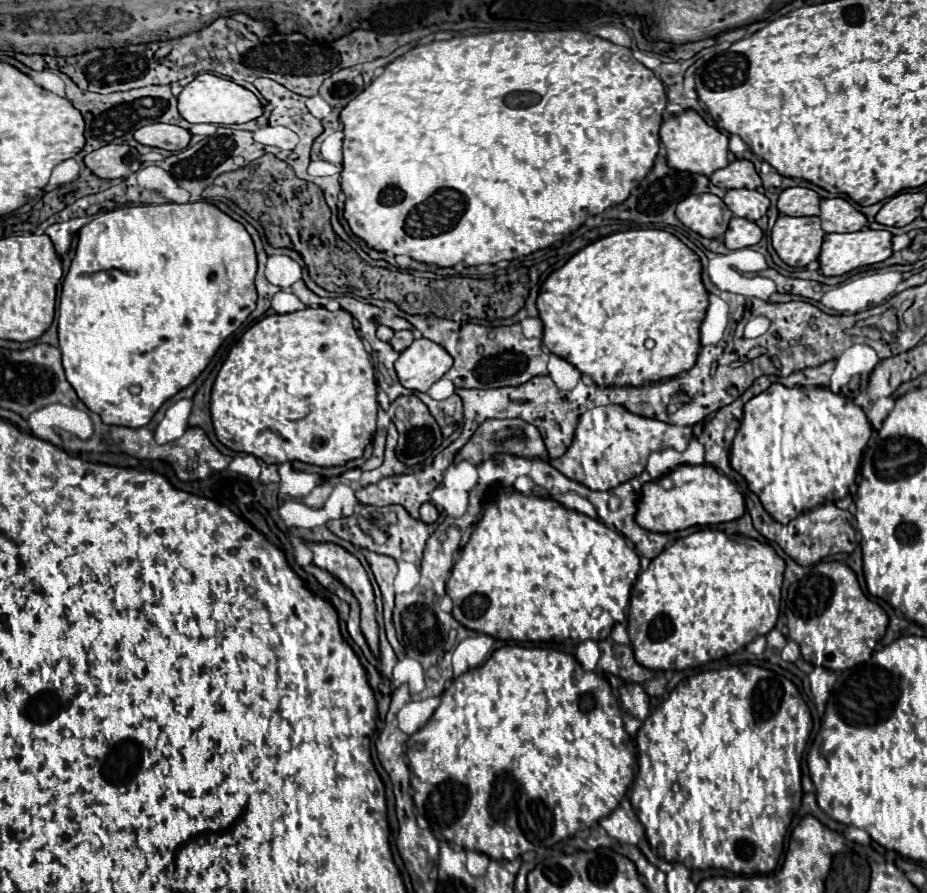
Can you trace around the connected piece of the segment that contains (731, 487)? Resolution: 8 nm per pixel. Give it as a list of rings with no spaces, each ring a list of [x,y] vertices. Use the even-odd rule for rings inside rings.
[[[679,466],[659,480],[643,486],[643,500],[637,504],[637,524],[651,532],[677,532],[691,526],[707,526],[737,520],[745,514],[745,500],[737,486],[713,466]]]

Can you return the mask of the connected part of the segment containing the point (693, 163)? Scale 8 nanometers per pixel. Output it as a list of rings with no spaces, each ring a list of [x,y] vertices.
[[[685,110],[677,116],[669,116],[659,130],[661,142],[667,150],[667,162],[675,170],[685,170],[693,174],[705,174],[711,176],[715,170],[725,168],[729,164],[729,136],[719,132],[717,128],[709,126],[695,110]]]

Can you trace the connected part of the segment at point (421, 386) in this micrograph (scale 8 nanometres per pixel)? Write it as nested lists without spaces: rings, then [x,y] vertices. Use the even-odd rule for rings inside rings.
[[[419,338],[403,350],[395,362],[399,382],[411,392],[427,392],[449,368],[453,358],[439,344]]]

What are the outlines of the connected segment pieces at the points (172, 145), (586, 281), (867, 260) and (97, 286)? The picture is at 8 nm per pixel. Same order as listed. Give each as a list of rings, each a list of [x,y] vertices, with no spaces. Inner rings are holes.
[[[149,124],[139,128],[135,134],[135,140],[145,144],[145,146],[153,146],[153,148],[163,148],[163,150],[171,150],[171,152],[179,152],[183,148],[189,146],[191,140],[191,132],[181,128],[181,126],[173,126],[173,124]]]
[[[639,228],[639,230],[625,230],[625,232],[617,232],[611,236],[605,236],[589,246],[585,246],[583,250],[579,250],[565,266],[561,266],[559,270],[555,270],[541,286],[539,292],[539,300],[537,300],[537,308],[539,308],[539,318],[543,322],[542,343],[551,354],[567,360],[569,364],[573,364],[581,374],[589,376],[597,386],[645,386],[645,384],[653,384],[653,382],[661,382],[665,378],[675,378],[681,372],[687,372],[695,366],[697,354],[699,354],[699,328],[701,322],[705,318],[705,310],[709,306],[707,302],[709,294],[701,282],[701,262],[699,256],[689,250],[679,238],[675,238],[673,234],[665,232],[665,230],[653,230],[653,228]],[[653,340],[655,346],[651,350],[645,348],[645,342]]]
[[[863,228],[863,230],[851,232],[851,234],[825,234],[823,248],[821,248],[821,254],[819,254],[821,274],[823,276],[843,276],[843,274],[849,274],[853,270],[873,266],[873,264],[887,260],[893,254],[891,238],[893,238],[891,232],[871,230],[871,228]]]
[[[203,200],[201,202],[187,202],[187,204],[171,204],[171,202],[169,204],[143,204],[143,206],[117,208],[111,212],[103,212],[103,214],[95,216],[89,224],[85,224],[81,228],[79,236],[81,236],[81,242],[77,244],[77,252],[75,252],[75,258],[73,258],[69,272],[73,270],[73,274],[91,274],[91,276],[67,274],[63,280],[63,292],[61,292],[61,302],[59,302],[59,334],[65,332],[65,338],[63,338],[63,344],[59,344],[59,350],[63,354],[63,368],[67,374],[67,382],[75,388],[79,400],[91,412],[99,414],[105,424],[129,426],[129,428],[147,426],[153,420],[153,416],[157,414],[157,410],[169,398],[173,398],[179,390],[187,388],[209,366],[209,362],[213,360],[215,352],[225,342],[225,338],[231,336],[247,320],[247,316],[255,310],[255,302],[257,302],[257,290],[255,290],[257,254],[255,254],[253,240],[251,240],[251,236],[243,224],[239,224],[237,220],[233,220],[231,216],[221,212],[217,206],[203,202]],[[169,252],[177,252],[175,262],[171,260]],[[137,270],[157,270],[157,274],[169,274],[169,276],[155,276],[155,274],[147,274],[147,272],[137,274]],[[169,304],[173,304],[175,320],[169,320]],[[175,304],[179,304],[181,308],[177,310]],[[65,346],[89,346],[89,356],[85,356],[83,350],[77,352],[75,356],[69,356],[69,354],[65,354],[67,352]]]

